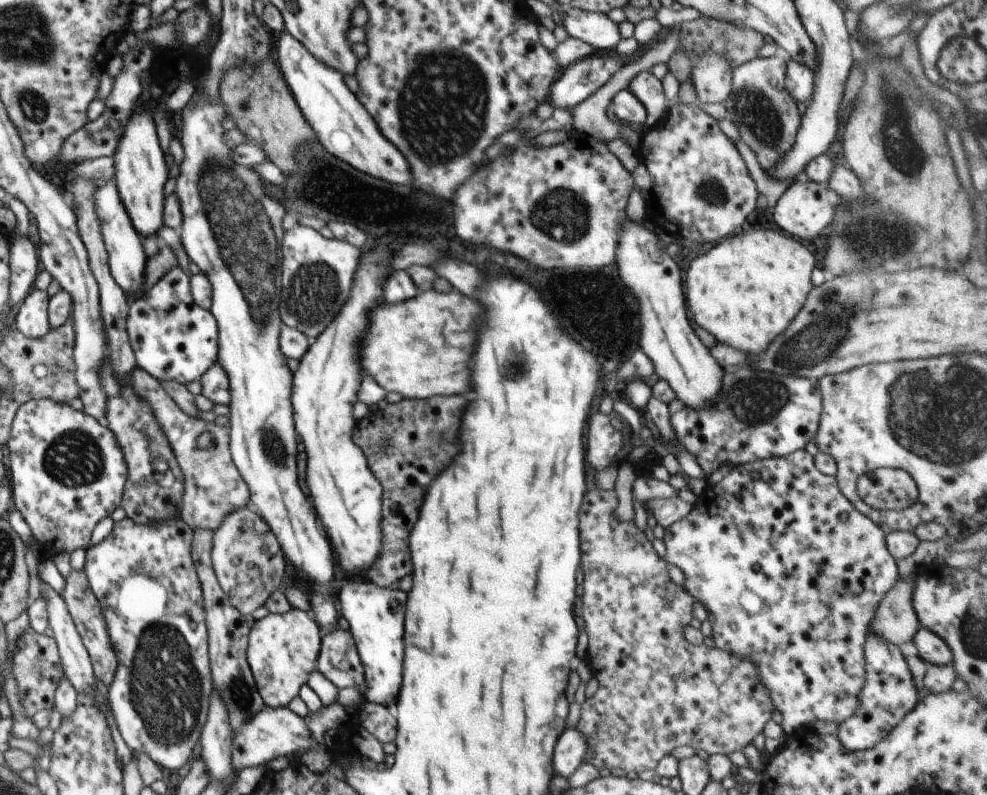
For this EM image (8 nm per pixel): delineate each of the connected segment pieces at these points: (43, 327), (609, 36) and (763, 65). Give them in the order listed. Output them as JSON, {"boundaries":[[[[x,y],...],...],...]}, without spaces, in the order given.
{"boundaries":[[[[38,289],[24,299],[16,314],[14,327],[24,336],[31,339],[42,338],[51,330],[48,316],[48,293]]],[[[576,7],[565,8],[563,25],[569,36],[595,46],[600,52],[613,52],[621,41],[618,24],[606,13],[585,11]]],[[[776,56],[756,57],[740,64],[734,69],[733,97],[724,102],[728,118],[740,128],[741,140],[755,152],[756,165],[766,170],[768,176],[779,158],[791,150],[801,125],[797,102],[785,87],[786,71],[787,62]]]]}

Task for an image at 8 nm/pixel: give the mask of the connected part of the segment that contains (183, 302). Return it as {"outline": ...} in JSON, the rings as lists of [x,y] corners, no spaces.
{"outline":[[[178,267],[171,268],[143,298],[130,302],[127,331],[136,366],[159,381],[188,384],[200,377],[218,358],[218,329],[214,315],[195,303],[190,277]]]}

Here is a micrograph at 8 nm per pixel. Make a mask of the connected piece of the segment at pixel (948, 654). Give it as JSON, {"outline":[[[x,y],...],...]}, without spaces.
{"outline":[[[920,627],[912,639],[918,649],[918,656],[927,665],[950,665],[953,662],[953,654],[950,647],[927,628]]]}

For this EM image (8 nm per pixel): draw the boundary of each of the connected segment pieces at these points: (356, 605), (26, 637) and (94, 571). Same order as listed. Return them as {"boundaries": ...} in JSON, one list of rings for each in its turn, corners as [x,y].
{"boundaries":[[[[348,580],[349,584],[341,586],[338,592],[338,608],[340,616],[349,622],[365,672],[365,701],[385,707],[396,704],[400,684],[402,684],[402,658],[404,658],[404,610],[406,610],[406,592],[379,587],[368,580]]],[[[28,626],[18,640],[18,649],[14,656],[13,672],[24,716],[31,718],[41,710],[52,710],[55,706],[55,692],[64,678],[63,664],[56,641],[50,636],[37,633]]],[[[128,517],[114,523],[113,530],[100,543],[89,545],[86,555],[84,572],[87,574],[93,594],[96,595],[101,606],[101,612],[105,616],[108,632],[115,655],[118,659],[118,668],[114,680],[109,686],[108,702],[117,722],[118,730],[132,751],[143,752],[151,756],[152,760],[162,769],[177,771],[190,760],[196,742],[201,739],[201,732],[209,711],[213,680],[211,677],[211,664],[209,661],[209,636],[205,621],[203,590],[199,576],[192,558],[191,546],[193,543],[193,528],[181,518],[172,518],[161,521],[156,525],[141,525]]]]}

